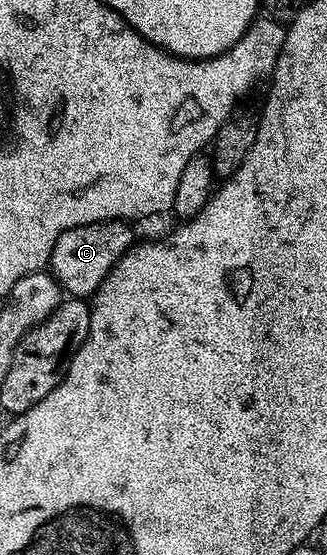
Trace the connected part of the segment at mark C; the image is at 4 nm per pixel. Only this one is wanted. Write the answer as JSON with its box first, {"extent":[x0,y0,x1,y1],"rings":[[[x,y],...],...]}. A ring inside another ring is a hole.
{"extent":[48,221,134,299],"rings":[[[128,221],[96,222],[83,224],[70,230],[65,230],[55,240],[55,248],[51,248],[48,273],[59,283],[66,295],[75,298],[92,299],[103,280],[115,268],[119,259],[134,245],[133,230]]]}

